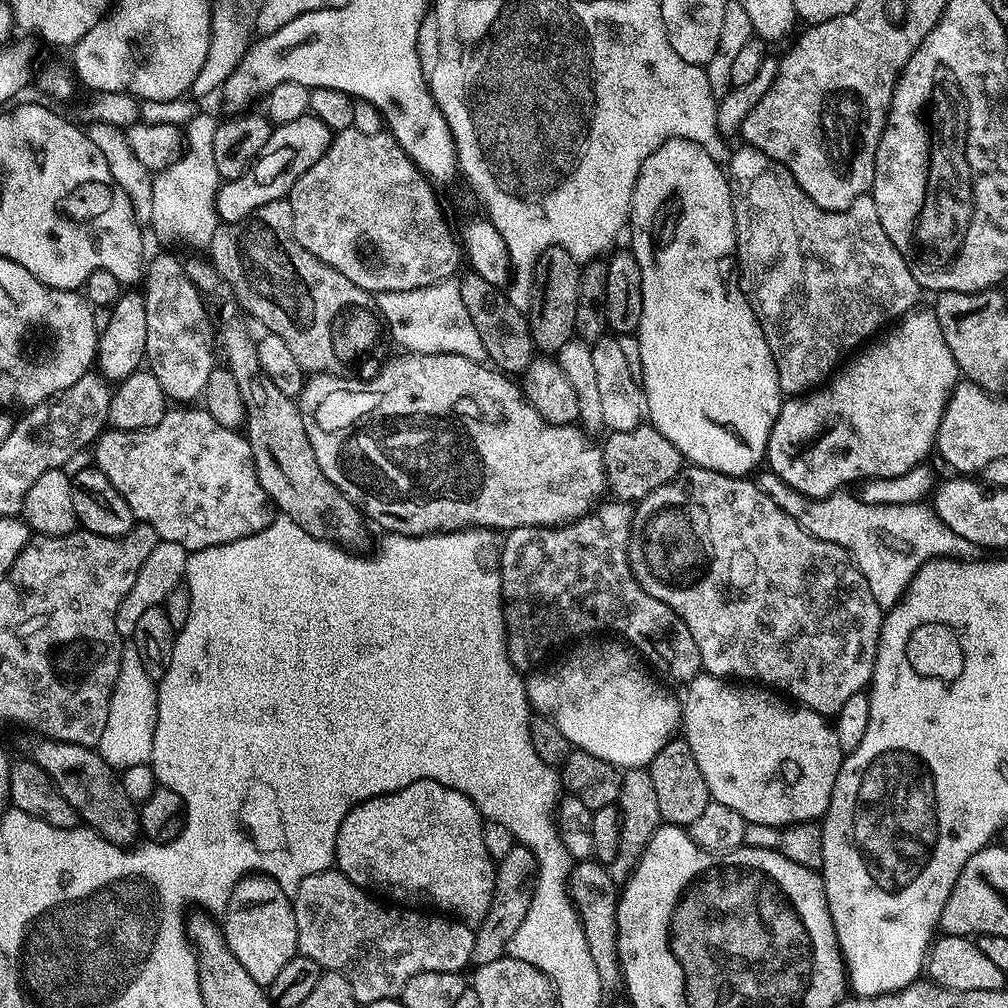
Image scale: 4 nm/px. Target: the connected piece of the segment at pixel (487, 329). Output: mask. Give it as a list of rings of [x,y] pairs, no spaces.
[[[465,272],[465,276],[461,275],[458,280],[462,306],[466,306],[466,314],[470,314],[478,330],[478,338],[482,338],[482,346],[486,350],[488,360],[505,374],[524,373],[526,366],[530,366],[534,358],[527,315],[518,311],[497,285],[486,282],[486,278],[482,278],[477,272]]]

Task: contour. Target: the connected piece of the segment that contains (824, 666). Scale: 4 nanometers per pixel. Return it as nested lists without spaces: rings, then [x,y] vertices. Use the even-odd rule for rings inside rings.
[[[685,467],[679,478],[671,480],[666,486],[658,486],[658,490],[646,494],[646,498],[635,505],[632,533],[628,539],[628,565],[632,567],[632,577],[642,586],[642,590],[646,590],[646,594],[650,594],[650,598],[666,602],[666,606],[670,606],[670,610],[674,610],[674,614],[686,622],[694,638],[694,646],[698,646],[700,667],[707,675],[739,678],[744,682],[771,686],[803,707],[813,708],[825,718],[835,717],[836,712],[842,710],[843,704],[852,695],[865,691],[872,683],[882,610],[878,602],[874,602],[874,594],[870,594],[866,578],[845,548],[807,532],[794,518],[790,518],[790,514],[786,514],[786,510],[782,510],[782,506],[778,506],[778,502],[774,502],[772,496],[765,496],[755,479],[727,476],[709,468]]]

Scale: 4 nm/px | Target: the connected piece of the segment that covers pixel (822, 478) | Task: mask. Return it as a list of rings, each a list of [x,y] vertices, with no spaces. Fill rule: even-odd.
[[[913,310],[901,316],[899,321],[893,323],[879,339],[869,343],[863,350],[857,351],[843,367],[832,373],[827,382],[819,385],[815,390],[807,394],[785,399],[781,403],[778,418],[770,430],[766,464],[775,476],[782,478],[782,482],[786,482],[790,487],[798,490],[802,494],[819,498],[821,496],[831,496],[834,492],[839,492],[852,486],[848,484],[854,483],[853,485],[855,485],[857,482],[863,482],[865,480],[901,476],[902,474],[906,474],[906,470],[916,468],[929,459],[927,457],[928,451],[931,453],[936,443],[936,435],[938,434],[938,426],[942,422],[944,407],[948,405],[948,400],[952,397],[952,391],[961,379],[961,374],[960,367],[954,362],[954,354],[950,354],[950,346],[946,346],[946,338],[942,338],[942,326],[938,326],[938,318],[936,317],[935,311],[920,311]]]

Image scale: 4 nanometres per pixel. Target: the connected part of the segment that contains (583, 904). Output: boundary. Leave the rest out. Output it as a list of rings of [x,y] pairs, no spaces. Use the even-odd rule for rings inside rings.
[[[595,859],[582,860],[572,865],[572,873],[568,876],[568,894],[572,905],[580,915],[582,930],[586,934],[586,946],[590,946],[590,958],[598,969],[598,978],[605,989],[623,993],[624,971],[620,965],[618,954],[618,922],[616,911],[620,901],[620,892],[614,878],[608,873],[605,865]]]

